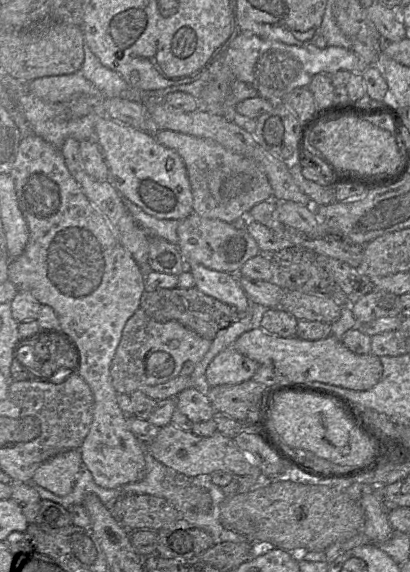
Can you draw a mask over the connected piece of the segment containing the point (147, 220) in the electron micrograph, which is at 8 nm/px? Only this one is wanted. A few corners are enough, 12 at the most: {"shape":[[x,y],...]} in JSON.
{"shape":[[129,200],[124,204],[149,236],[178,243],[181,220],[156,218]]}

